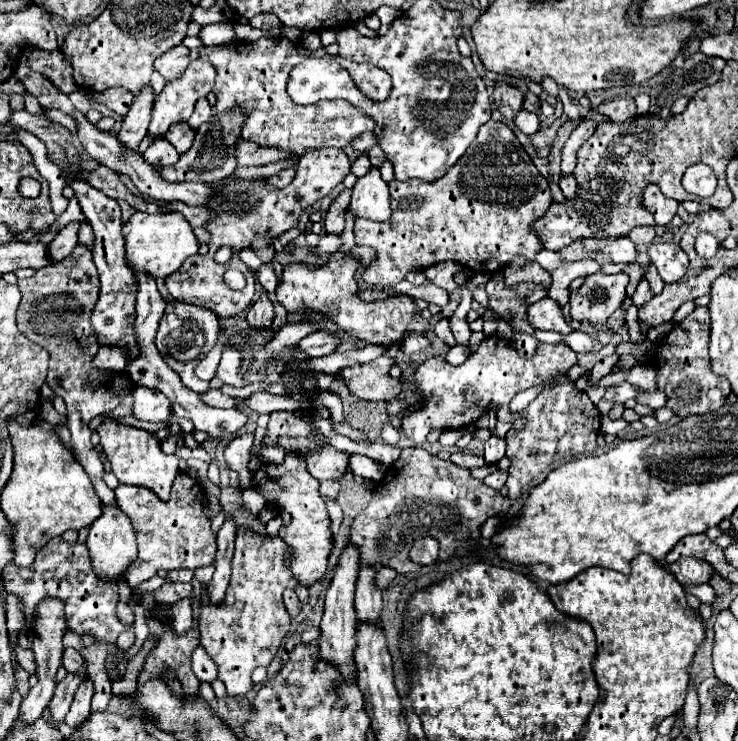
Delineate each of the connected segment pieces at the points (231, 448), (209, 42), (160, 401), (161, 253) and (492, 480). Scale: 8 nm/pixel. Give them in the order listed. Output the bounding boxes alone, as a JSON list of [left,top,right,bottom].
[[225,434,253,486],[199,22,235,46],[133,388,171,422],[123,212,199,278],[483,470,507,490]]

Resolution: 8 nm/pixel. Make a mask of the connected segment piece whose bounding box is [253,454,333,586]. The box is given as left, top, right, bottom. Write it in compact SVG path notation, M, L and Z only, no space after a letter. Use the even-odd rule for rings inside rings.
M287 454L281 466L263 464L263 468L253 478L253 486L267 496L269 504L291 514L289 524L281 526L279 536L295 550L295 560L293 560L295 578L303 586L313 586L327 572L327 558L333 548L331 518L319 496L319 480L309 474L309 470L305 468L305 460L301 456Z

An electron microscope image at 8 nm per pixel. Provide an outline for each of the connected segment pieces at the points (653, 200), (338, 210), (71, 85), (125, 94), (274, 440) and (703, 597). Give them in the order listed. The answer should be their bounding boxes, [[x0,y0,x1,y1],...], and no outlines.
[[643,184,679,226],[325,190,351,236],[27,50,77,94],[89,88,133,116],[263,412,311,448],[687,584,715,604]]

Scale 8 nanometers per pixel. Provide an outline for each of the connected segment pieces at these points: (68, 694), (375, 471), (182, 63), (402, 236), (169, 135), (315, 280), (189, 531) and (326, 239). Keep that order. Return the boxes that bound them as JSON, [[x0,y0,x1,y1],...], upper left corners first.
[[49,672,87,722],[349,454,383,482],[155,44,191,82],[355,120,551,286],[165,122,195,154],[275,252,417,344],[115,472,215,588],[317,236,341,256]]

